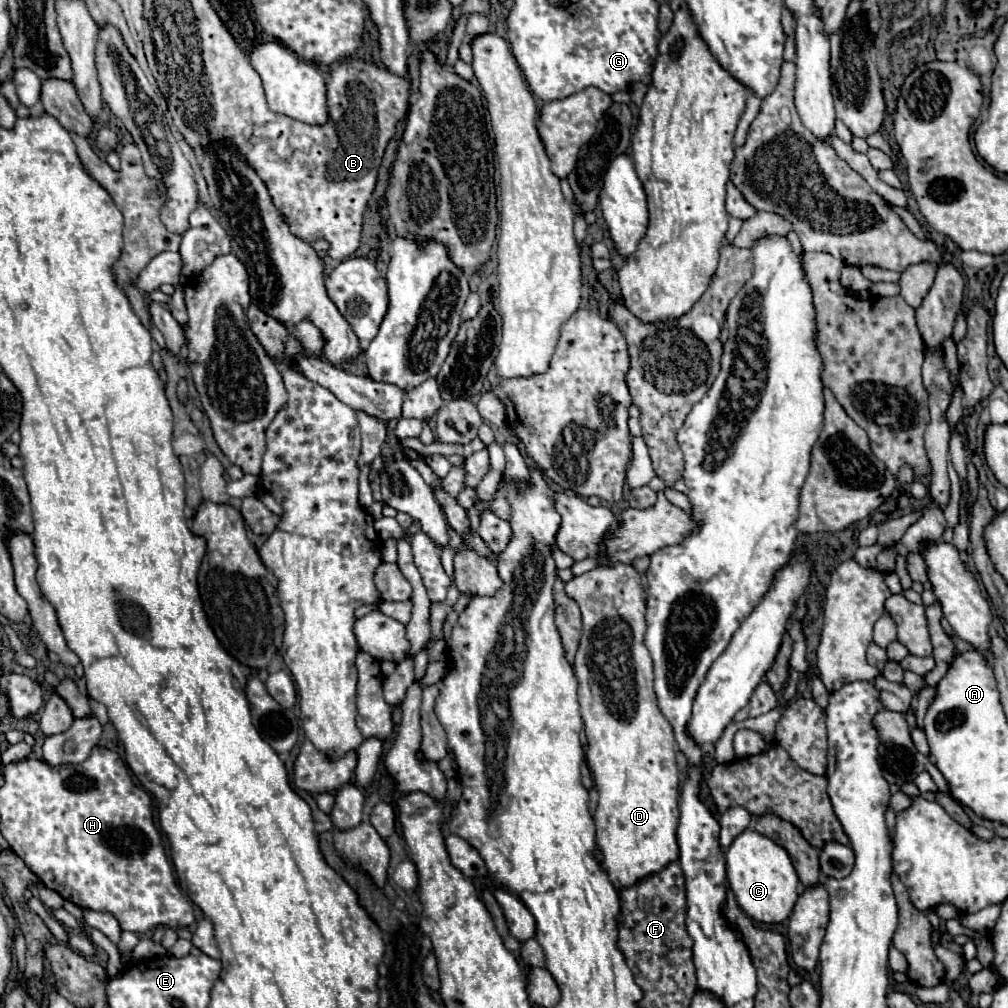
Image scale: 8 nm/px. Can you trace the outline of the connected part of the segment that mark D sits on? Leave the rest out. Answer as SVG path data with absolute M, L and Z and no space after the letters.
M606 564L600 566L606 570L590 570L582 576L574 576L570 582L566 582L566 594L570 594L570 598L574 598L580 606L582 612L582 620L584 620L584 632L582 632L582 640L580 640L580 648L576 652L576 660L574 660L574 670L576 670L576 678L580 682L580 706L582 706L582 718L584 718L584 728L586 728L586 736L588 736L588 752L586 752L586 760L588 766L594 774L594 784L598 788L600 800L594 812L594 826L596 826L596 850L600 850L602 854L602 868L606 870L612 886L616 890L624 890L630 888L634 884L638 884L642 878L652 876L656 872L660 872L662 868L666 868L670 862L674 862L678 858L678 844L676 844L676 826L678 826L678 768L676 768L676 740L674 740L674 732L670 730L670 724L666 722L664 714L658 710L658 702L656 702L656 694L652 688L652 680L654 680L654 672L652 672L652 658L650 652L644 646L644 632L646 632L646 622L644 622L644 612L646 612L646 588L644 588L644 580L640 578L640 574L630 566L630 564Z

